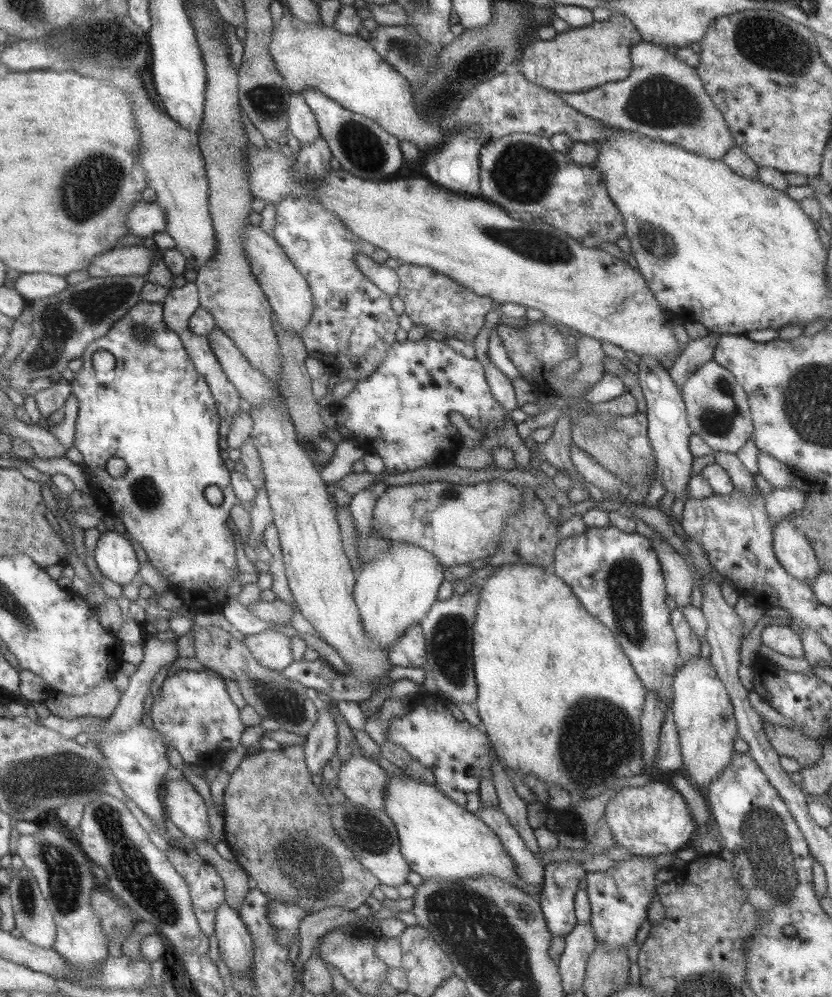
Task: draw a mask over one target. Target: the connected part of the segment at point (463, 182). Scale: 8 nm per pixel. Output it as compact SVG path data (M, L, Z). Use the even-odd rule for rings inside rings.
M471 124L469 128L459 128L458 133L448 137L443 148L424 153L424 170L426 176L449 192L480 197L480 149L486 144L483 130L479 124Z

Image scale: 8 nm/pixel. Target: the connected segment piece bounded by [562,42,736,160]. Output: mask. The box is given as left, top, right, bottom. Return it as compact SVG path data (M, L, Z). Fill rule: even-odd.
M640 42L630 50L630 53L633 67L624 80L609 82L590 90L564 93L562 95L566 104L605 126L640 133L712 160L721 159L728 149L736 145L735 138L724 121L724 115L715 106L712 96L704 90L702 79L693 66L682 62L674 54L669 54L665 46L651 43Z

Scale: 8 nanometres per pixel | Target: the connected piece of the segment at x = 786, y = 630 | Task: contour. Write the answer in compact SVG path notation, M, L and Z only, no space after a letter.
M766 625L760 633L762 642L786 656L805 658L802 639L795 627L784 625Z

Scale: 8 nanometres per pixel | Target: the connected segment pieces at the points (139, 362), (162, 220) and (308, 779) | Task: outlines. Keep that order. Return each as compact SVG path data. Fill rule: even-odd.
M141 300L136 306L133 306L128 312L120 319L117 320L112 328L102 338L92 341L84 351L82 369L77 372L76 379L71 382L72 390L79 402L79 411L77 414L77 420L75 421L75 441L74 445L78 447L80 454L84 458L84 468L88 474L90 474L90 491L95 497L95 501L99 506L108 509L107 513L116 514L120 521L124 523L126 528L126 534L128 537L136 540L136 542L142 545L144 548L149 562L151 562L154 568L157 568L158 572L168 580L170 590L176 592L178 597L182 599L184 605L190 610L210 610L221 608L228 600L228 588L232 585L233 580L239 575L238 562L236 561L236 542L234 541L236 536L234 532L228 528L228 518L231 517L230 510L236 504L239 504L239 500L235 496L231 478L230 470L226 468L222 456L220 456L220 446L218 445L218 426L220 424L220 416L218 409L215 405L215 400L212 398L212 393L208 383L199 375L199 372L194 368L191 358L187 353L187 349L183 345L180 336L177 332L169 329L164 324L163 317L163 303L152 303L146 300ZM137 324L150 327L151 330L145 334L145 336L139 336L135 332L134 327ZM97 350L107 350L116 357L116 370L114 380L109 382L102 382L96 378L96 372L94 372L94 363L92 357ZM117 457L122 458L128 467L128 473L122 478L112 478L108 471L106 471L106 462L110 458ZM209 486L220 487L224 494L224 502L220 506L212 506L204 496L204 491Z
M138 201L127 218L129 234L149 238L167 229L167 218L164 209L156 202Z
M294 744L293 746L283 746L279 750L271 751L263 749L262 752L256 754L246 754L240 765L230 775L227 788L224 789L224 804L225 804L225 841L230 845L234 853L234 860L244 867L244 870L257 882L257 887L270 899L276 899L282 902L293 902L299 907L305 907L309 912L315 913L329 906L339 906L340 908L356 910L366 902L374 888L379 886L379 880L368 870L360 859L352 852L352 849L340 838L340 835L335 831L331 808L326 799L322 795L320 788L312 783L312 775L309 773L306 761L305 752L302 744Z

